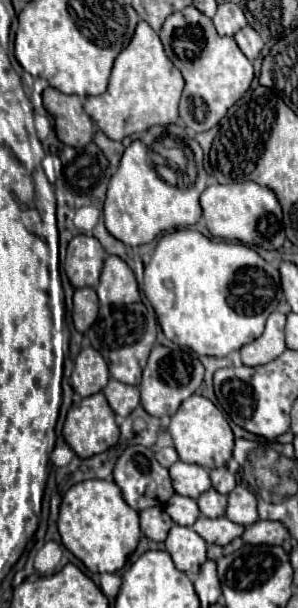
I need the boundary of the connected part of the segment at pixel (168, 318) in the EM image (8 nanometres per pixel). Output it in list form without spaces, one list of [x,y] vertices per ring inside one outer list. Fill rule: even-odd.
[[[173,231],[159,239],[151,261],[145,265],[143,293],[153,305],[159,325],[169,341],[179,347],[189,347],[197,355],[227,357],[231,351],[239,351],[243,345],[253,343],[265,327],[265,319],[271,315],[281,299],[279,269],[259,257],[251,247],[243,243],[211,241],[199,231]]]

